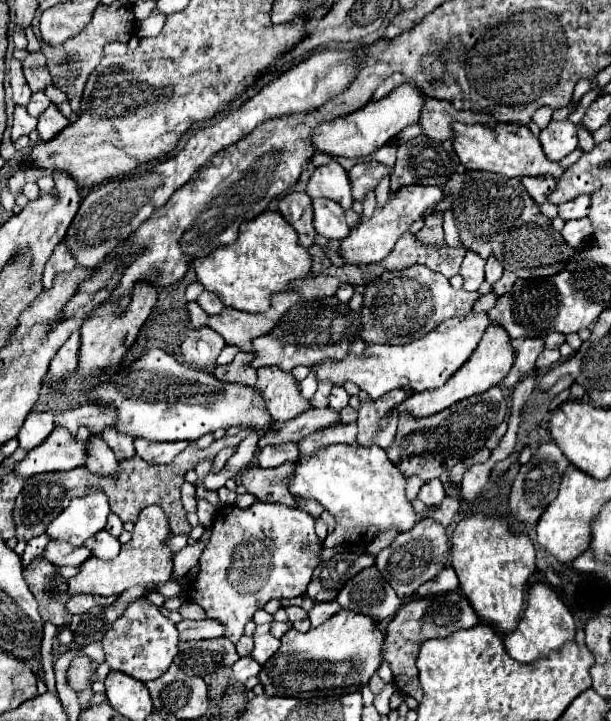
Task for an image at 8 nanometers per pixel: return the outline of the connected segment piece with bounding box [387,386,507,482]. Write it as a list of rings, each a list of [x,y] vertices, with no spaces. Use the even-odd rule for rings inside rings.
[[[493,386],[487,392],[483,392],[479,396],[465,398],[465,400],[453,404],[449,410],[443,410],[443,412],[433,414],[429,418],[417,420],[411,416],[401,416],[395,442],[387,450],[387,456],[391,462],[399,462],[399,468],[405,476],[417,474],[423,482],[429,482],[429,480],[439,478],[445,472],[449,472],[459,460],[465,460],[465,458],[471,458],[473,454],[477,454],[477,450],[481,450],[485,446],[485,442],[489,440],[491,432],[503,422],[505,412],[507,412],[507,402],[503,398],[503,392],[499,386]],[[407,434],[425,434],[427,444],[431,448],[427,448],[421,454],[413,454],[413,456],[403,458],[403,438]],[[429,438],[433,438],[433,442],[429,442]]]

